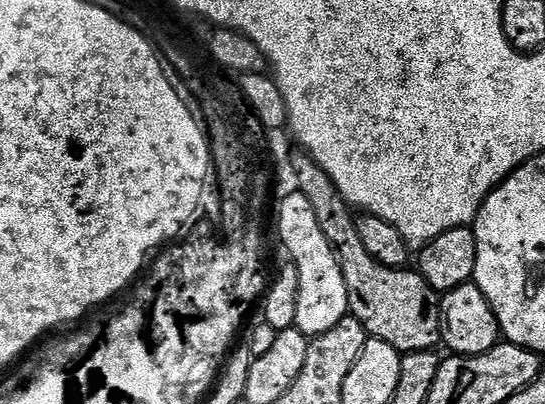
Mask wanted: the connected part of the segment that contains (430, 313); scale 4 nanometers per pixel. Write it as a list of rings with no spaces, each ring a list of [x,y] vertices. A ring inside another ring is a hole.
[[[297,153],[293,159],[293,175],[297,178],[296,190],[303,192],[307,201],[311,201],[311,209],[315,209],[315,218],[319,220],[319,229],[323,229],[327,241],[337,253],[343,281],[347,285],[349,294],[349,314],[354,315],[361,322],[363,329],[371,339],[387,341],[387,345],[391,345],[396,351],[404,353],[434,350],[441,343],[441,295],[439,292],[431,289],[431,285],[427,285],[425,278],[416,270],[388,267],[375,261],[375,257],[371,257],[371,253],[367,253],[367,249],[359,237],[357,219],[349,202],[341,196],[335,181],[331,181],[331,177],[327,177],[325,170],[314,159],[310,159],[304,153]]]

